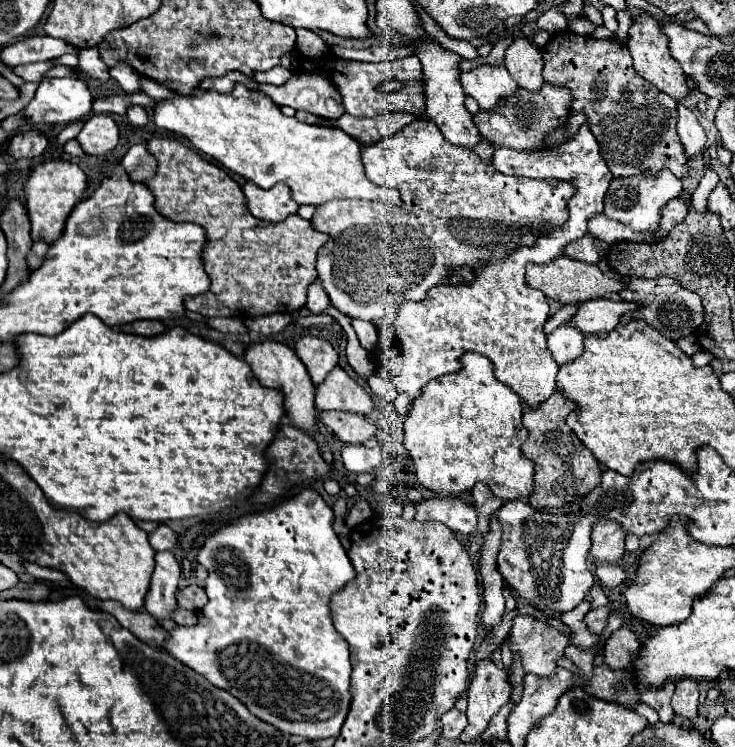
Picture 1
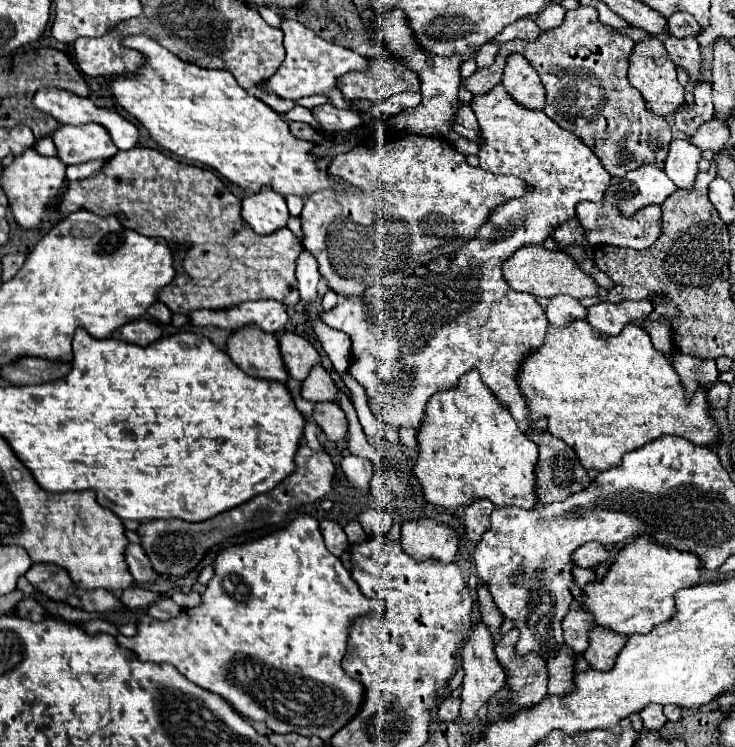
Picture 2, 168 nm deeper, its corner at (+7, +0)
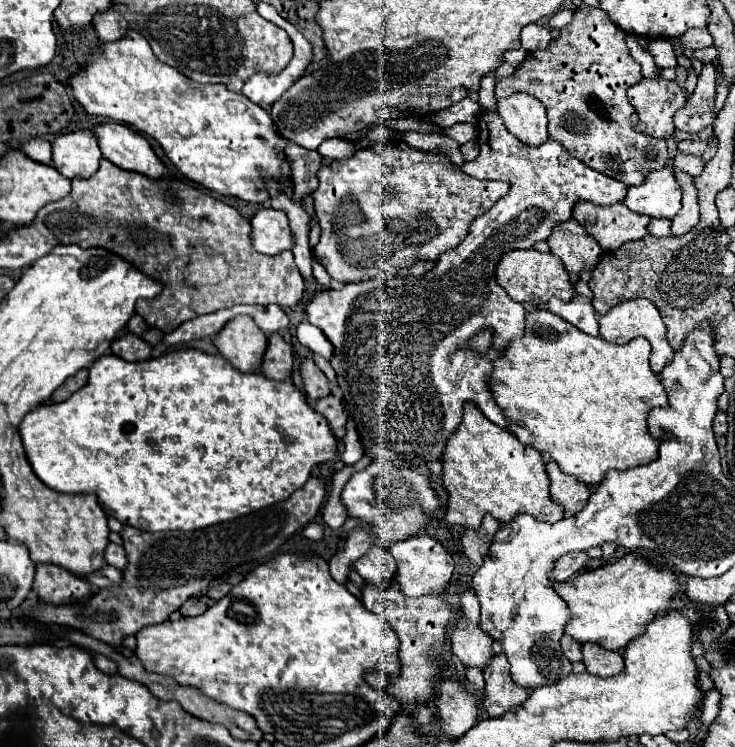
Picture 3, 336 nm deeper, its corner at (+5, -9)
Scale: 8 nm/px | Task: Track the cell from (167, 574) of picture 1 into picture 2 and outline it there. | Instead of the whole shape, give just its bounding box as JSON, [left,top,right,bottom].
[125,544,159,582]

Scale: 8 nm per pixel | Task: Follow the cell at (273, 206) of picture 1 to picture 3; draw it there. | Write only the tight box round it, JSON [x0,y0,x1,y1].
[251,207,293,255]

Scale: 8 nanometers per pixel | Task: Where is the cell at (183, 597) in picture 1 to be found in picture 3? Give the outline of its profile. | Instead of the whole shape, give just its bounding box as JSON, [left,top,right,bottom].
[179,598,207,617]

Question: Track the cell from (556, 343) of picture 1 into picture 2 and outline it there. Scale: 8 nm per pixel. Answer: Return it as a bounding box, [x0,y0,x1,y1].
[547,296,587,328]

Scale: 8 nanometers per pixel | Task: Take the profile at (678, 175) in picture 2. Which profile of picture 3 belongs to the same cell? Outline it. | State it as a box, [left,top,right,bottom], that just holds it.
[671,173,699,237]

